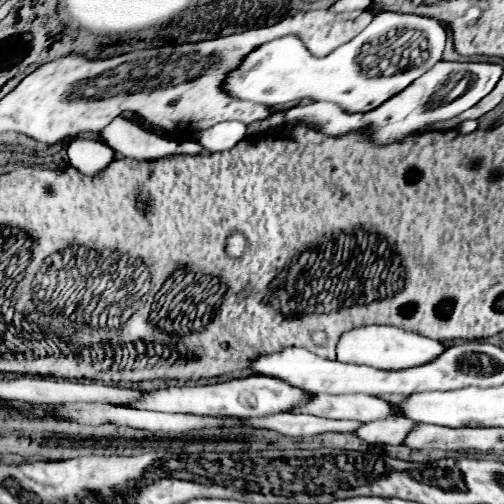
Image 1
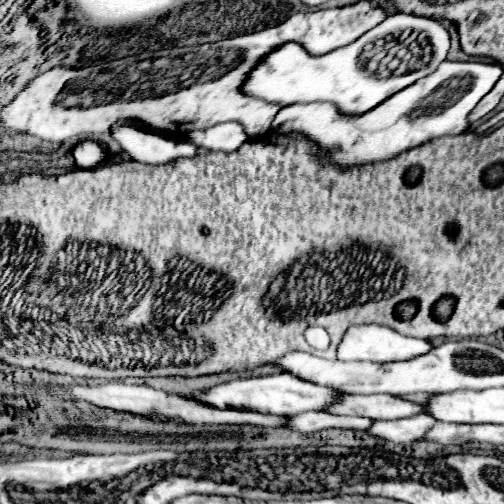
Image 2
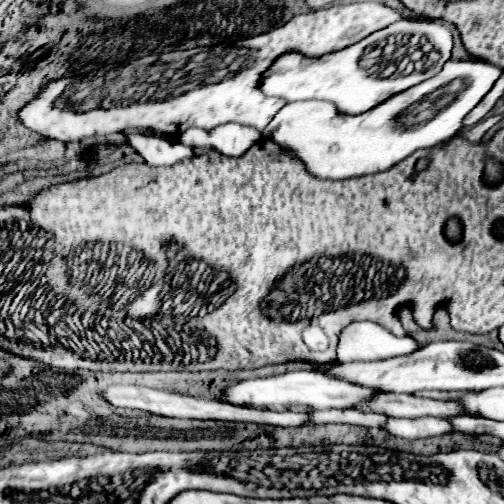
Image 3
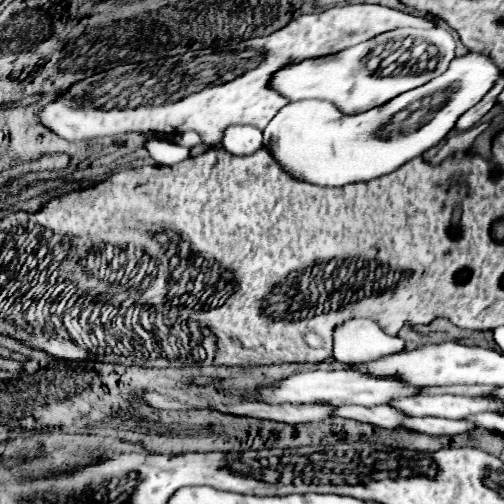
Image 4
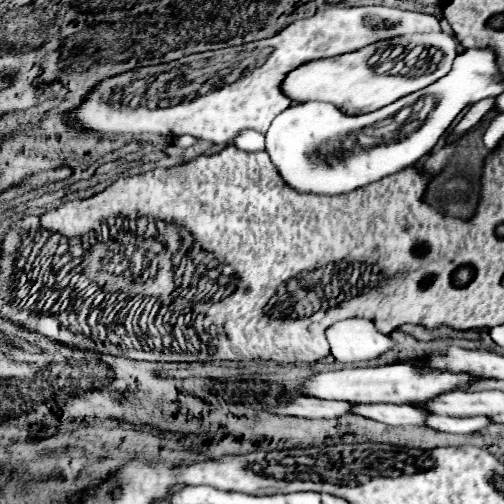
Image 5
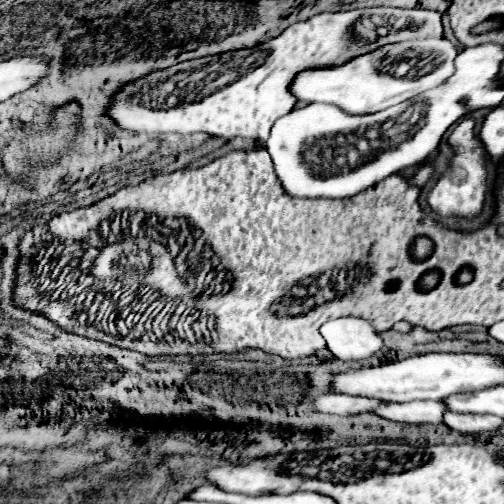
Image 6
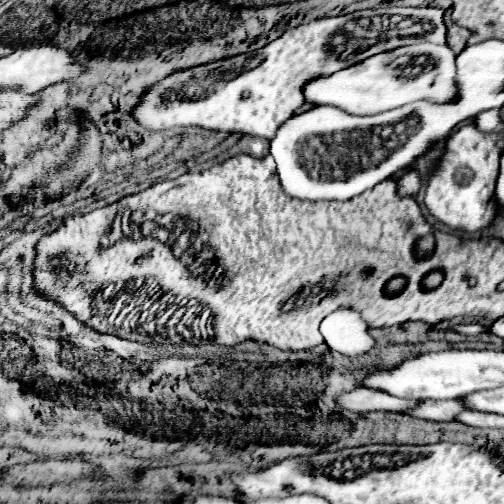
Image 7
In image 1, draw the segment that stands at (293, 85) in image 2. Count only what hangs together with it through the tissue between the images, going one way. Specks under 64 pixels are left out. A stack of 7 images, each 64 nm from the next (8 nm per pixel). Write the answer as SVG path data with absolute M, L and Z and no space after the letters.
M380 12L352 42L324 58L312 56L296 36L272 40L250 52L224 88L234 98L266 106L288 106L310 98L334 102L346 112L370 112L428 72L442 58L444 46L446 30L434 18Z

